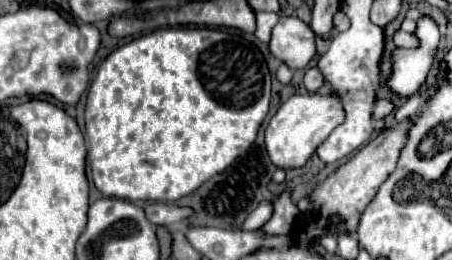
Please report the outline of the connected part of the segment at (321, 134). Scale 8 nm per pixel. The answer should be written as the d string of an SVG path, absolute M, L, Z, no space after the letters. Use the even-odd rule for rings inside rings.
M296 94L286 100L272 116L266 128L266 150L278 168L300 168L328 138L328 134L344 122L344 108L338 94Z

